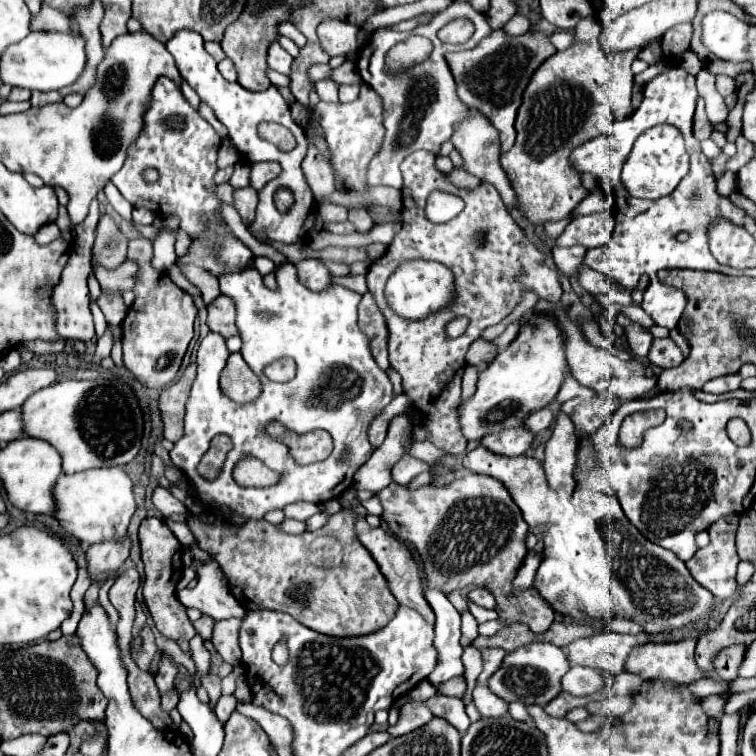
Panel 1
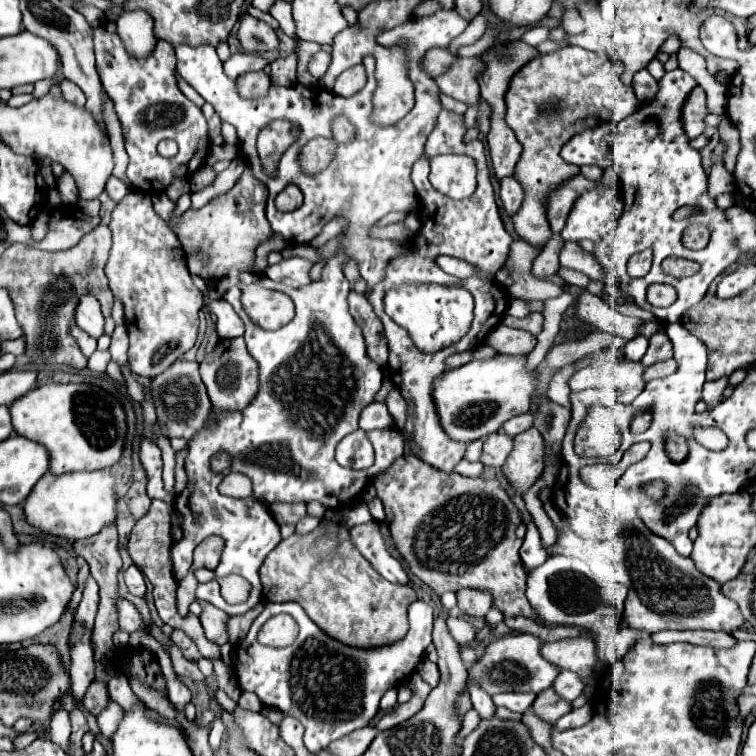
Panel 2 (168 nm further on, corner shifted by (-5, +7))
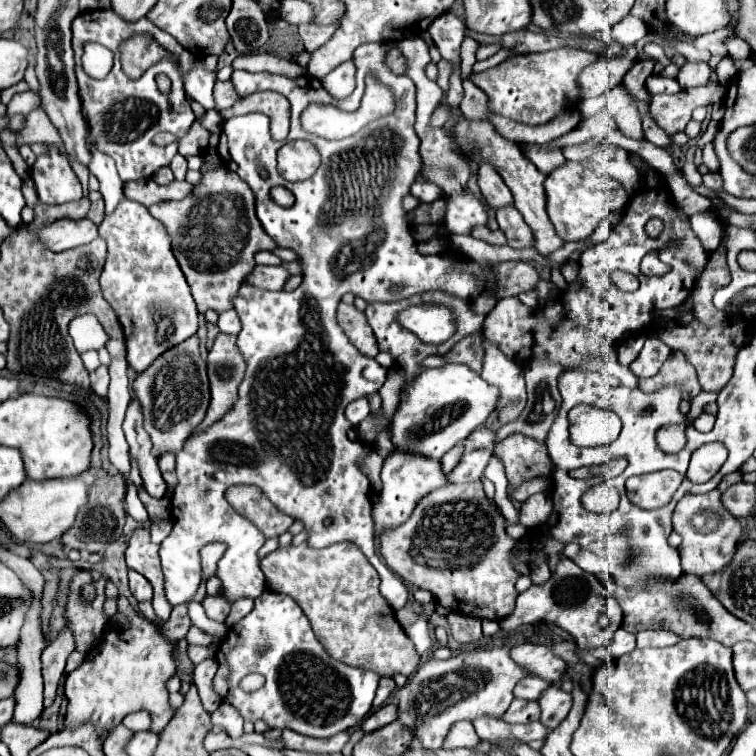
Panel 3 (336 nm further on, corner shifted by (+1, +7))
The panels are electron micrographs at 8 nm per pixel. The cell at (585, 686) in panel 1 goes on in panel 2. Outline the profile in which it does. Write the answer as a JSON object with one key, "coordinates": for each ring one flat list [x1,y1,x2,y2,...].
{"coordinates":[[562,669,560,675,556,677,554,691,560,697,564,697,566,701,570,701,570,703,582,693,582,689,584,689,584,681,582,681,582,677,578,673,572,673,568,669]]}

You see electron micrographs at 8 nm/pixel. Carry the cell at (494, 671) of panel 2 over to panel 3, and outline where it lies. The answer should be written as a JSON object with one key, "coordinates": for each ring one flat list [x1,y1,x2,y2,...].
{"coordinates":[[510,647,484,651,462,651,446,661,430,659,422,663,408,683,396,691,398,721,414,731,424,749,440,749,450,727,458,721,476,721,478,717,502,717,512,701,514,685,528,673,510,659]]}

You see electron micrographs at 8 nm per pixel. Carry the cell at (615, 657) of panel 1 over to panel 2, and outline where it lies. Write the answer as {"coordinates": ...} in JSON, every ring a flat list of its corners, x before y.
{"coordinates":[[590,635,560,639,556,643,544,643,542,655,560,669,576,671,580,677,590,677,598,665,596,645]]}

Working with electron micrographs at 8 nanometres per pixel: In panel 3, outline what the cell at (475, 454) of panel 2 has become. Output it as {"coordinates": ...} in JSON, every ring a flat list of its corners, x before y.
{"coordinates":[[456,445,454,449,450,449,450,451,440,459,440,463,442,463,442,471,444,471,444,473,450,473,450,471,458,465,458,461,460,461,462,453,464,453,462,445]]}

